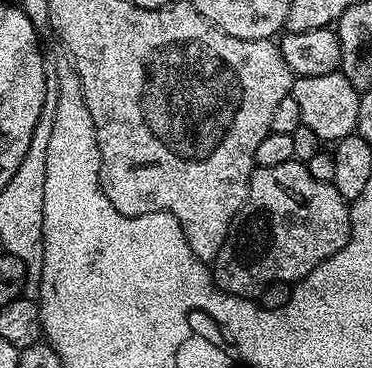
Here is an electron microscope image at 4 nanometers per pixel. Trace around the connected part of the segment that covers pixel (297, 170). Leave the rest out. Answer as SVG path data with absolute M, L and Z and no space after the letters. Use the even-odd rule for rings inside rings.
M293 159L284 162L284 166L255 167L253 174L250 175L250 189L246 195L244 206L238 212L237 218L234 219L234 223L230 232L226 235L226 241L220 250L220 254L212 261L215 282L225 292L230 292L233 296L254 298L261 294L270 284L297 282L304 279L312 270L316 270L316 266L320 266L320 262L324 262L332 254L336 254L336 250L340 250L348 242L348 238L350 237L350 210L351 205L336 191L333 183L325 184L316 178L312 178L312 174L308 174L305 163Z

